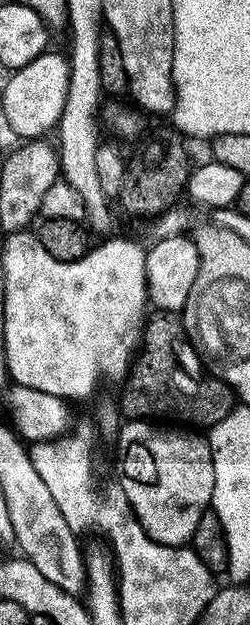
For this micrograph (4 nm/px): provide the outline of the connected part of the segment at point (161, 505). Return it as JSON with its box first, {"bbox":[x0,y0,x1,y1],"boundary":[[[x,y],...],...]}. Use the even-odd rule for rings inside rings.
{"bbox":[116,421,214,547],"boundary":[[[150,421],[123,422],[117,430],[116,441],[118,441],[118,467],[122,470],[123,481],[126,482],[122,487],[123,492],[121,491],[121,494],[126,502],[130,504],[130,510],[137,517],[138,524],[146,530],[150,539],[155,539],[160,545],[165,547],[187,546],[193,540],[196,533],[196,525],[200,525],[200,517],[204,517],[204,513],[211,506],[214,498],[214,462],[212,461],[209,442],[203,436],[201,439],[198,433],[191,433],[186,429],[159,429]]]}

